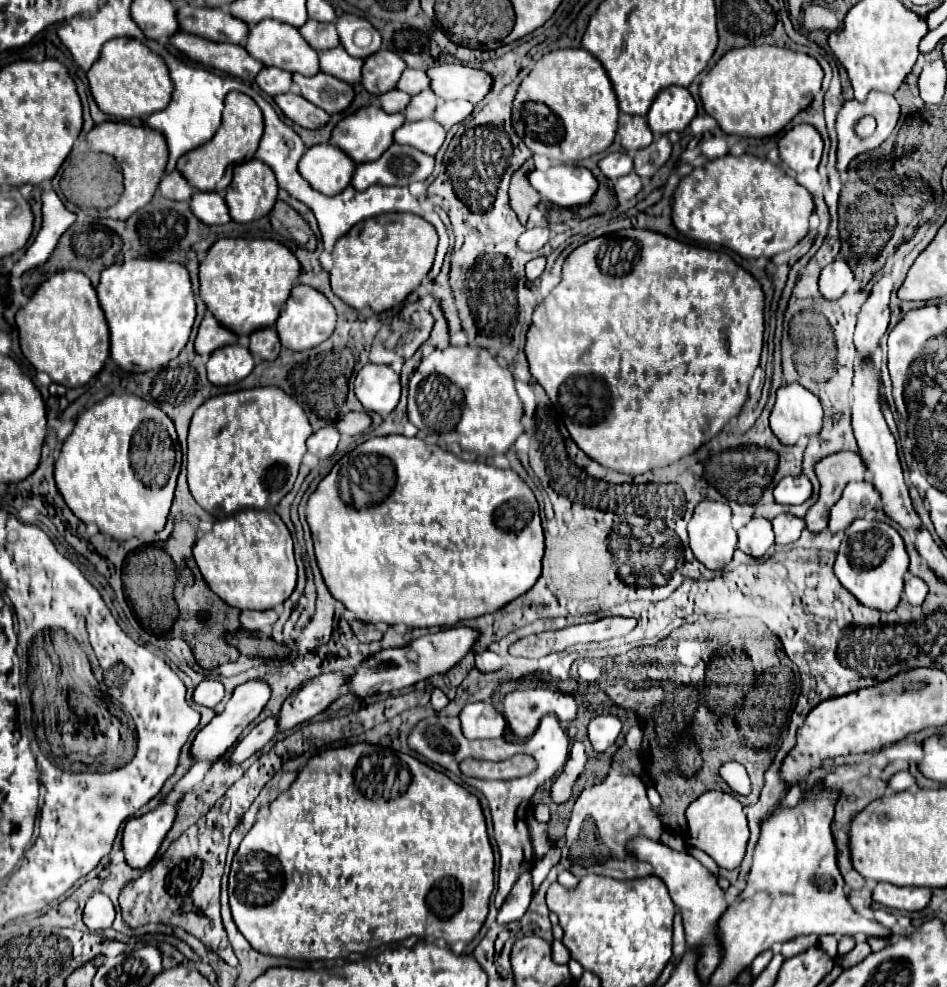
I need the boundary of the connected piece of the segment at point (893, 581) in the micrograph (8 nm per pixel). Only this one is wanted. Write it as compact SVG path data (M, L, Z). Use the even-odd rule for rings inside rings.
M859 518L845 530L841 550L835 560L835 574L861 604L877 610L893 610L901 600L903 574L907 566L909 556L899 532L885 522Z

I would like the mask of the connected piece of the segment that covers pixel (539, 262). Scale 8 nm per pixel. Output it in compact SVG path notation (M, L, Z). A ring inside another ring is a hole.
M539 256L539 258L533 258L527 262L527 278L529 280L537 280L545 270L545 258Z

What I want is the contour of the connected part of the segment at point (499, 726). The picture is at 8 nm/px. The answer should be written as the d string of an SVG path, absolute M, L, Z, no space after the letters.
M475 702L467 704L461 714L461 728L467 740L495 740L503 738L507 722L503 716L491 706L491 702Z

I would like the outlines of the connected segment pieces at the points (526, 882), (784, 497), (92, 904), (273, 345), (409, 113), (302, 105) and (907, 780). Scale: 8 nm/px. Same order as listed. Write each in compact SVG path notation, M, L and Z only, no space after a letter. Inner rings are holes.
M523 872L513 890L509 892L509 896L505 898L503 906L499 908L499 914L497 914L497 922L499 924L509 924L509 922L515 922L519 920L527 908L529 908L529 902L531 902L531 896L533 896L533 882L531 882L531 872Z
M787 476L773 490L777 504L803 504L811 498L811 494L813 484L807 480L807 476Z
M93 894L87 900L85 912L83 912L83 922L92 931L103 930L103 928L109 928L113 924L111 914L115 920L115 908L113 908L111 900L105 894Z
M259 328L255 332L251 332L251 344L249 350L259 356L261 360L275 360L279 356L281 350L281 342L277 336L277 330L271 328Z
M423 90L419 94L415 94L411 98L411 104L405 108L405 116L407 120L423 120L423 118L431 118L435 108L437 108L437 96L429 90Z
M295 92L279 94L279 96L275 96L275 102L289 120L293 120L295 124L299 124L303 128L317 130L317 128L323 128L329 122L327 112L313 106L311 102L307 102L303 96L299 96Z
M895 772L889 778L889 788L893 792L903 792L903 790L913 790L915 788L915 778L909 772Z

